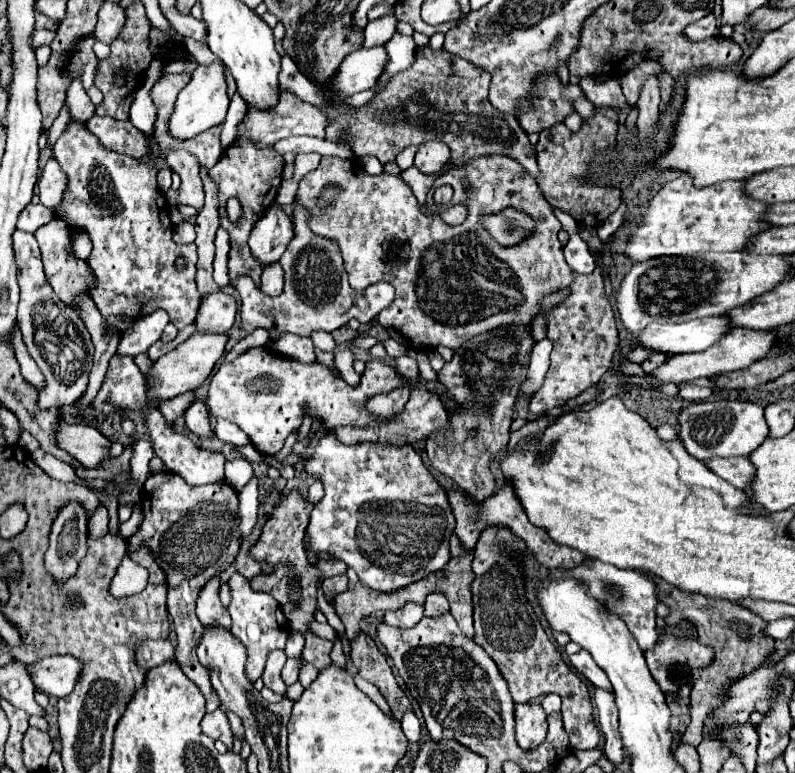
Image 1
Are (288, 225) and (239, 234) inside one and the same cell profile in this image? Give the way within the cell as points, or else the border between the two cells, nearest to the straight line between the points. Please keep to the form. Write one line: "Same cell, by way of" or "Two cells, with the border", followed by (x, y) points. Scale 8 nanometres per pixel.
Two cells, with the border (263, 265), (259, 265), (258, 260), (254, 258), (250, 246), (248, 246), (248, 240), (258, 220), (264, 216), (266, 210), (275, 202)

